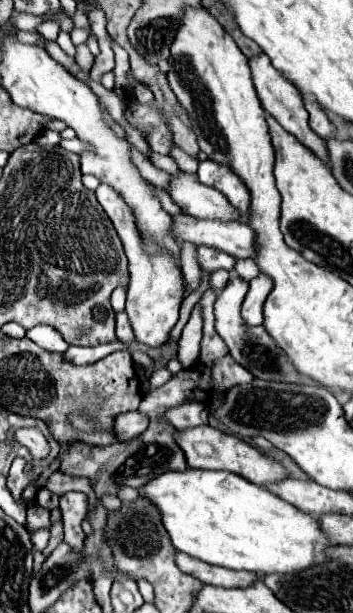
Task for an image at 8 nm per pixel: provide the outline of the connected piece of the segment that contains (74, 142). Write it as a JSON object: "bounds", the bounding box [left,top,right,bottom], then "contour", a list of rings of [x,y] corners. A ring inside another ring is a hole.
{"bounds":[60,137,94,152],"contour":[[[77,137],[69,140],[62,140],[60,142],[60,146],[65,150],[70,152],[82,152],[84,150],[93,151],[94,148],[90,144],[84,144],[84,142],[80,141]]]}

